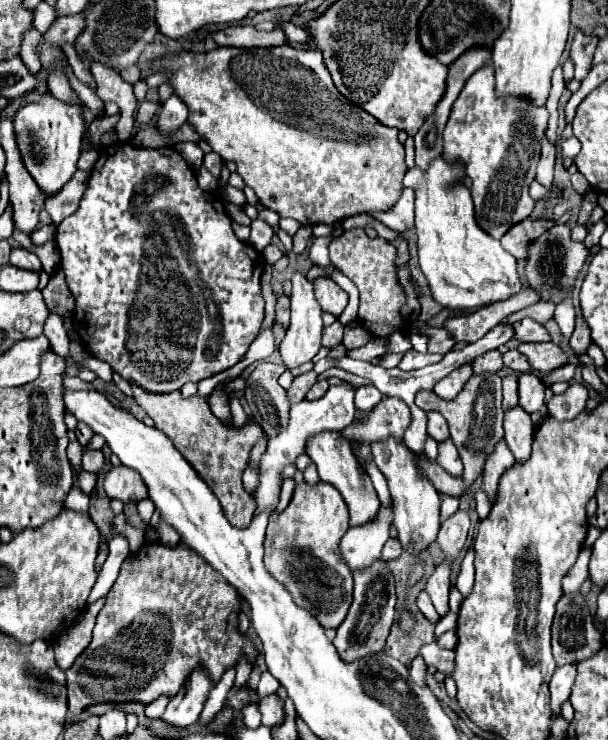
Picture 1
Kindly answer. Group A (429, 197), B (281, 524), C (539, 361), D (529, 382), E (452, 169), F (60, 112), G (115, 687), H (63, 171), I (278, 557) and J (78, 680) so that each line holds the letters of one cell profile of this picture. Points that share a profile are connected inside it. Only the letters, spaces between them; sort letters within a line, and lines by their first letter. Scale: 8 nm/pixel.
A E
B I
C
D
F H
G J

